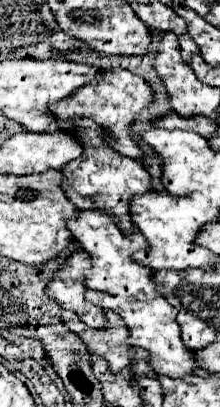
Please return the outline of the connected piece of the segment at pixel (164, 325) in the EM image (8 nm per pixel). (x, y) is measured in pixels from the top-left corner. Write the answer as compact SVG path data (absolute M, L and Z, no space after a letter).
M86 290L84 298L100 308L110 308L120 314L120 318L126 322L126 326L130 330L130 336L128 336L130 346L138 346L138 348L144 348L150 352L148 364L152 366L152 370L156 374L170 376L170 378L184 378L186 374L192 374L196 368L200 368L194 358L194 352L188 352L180 338L178 322L174 320L176 318L174 306L170 306L162 296L140 302L132 296L124 298L124 296L112 296L106 292L98 292L98 290Z

